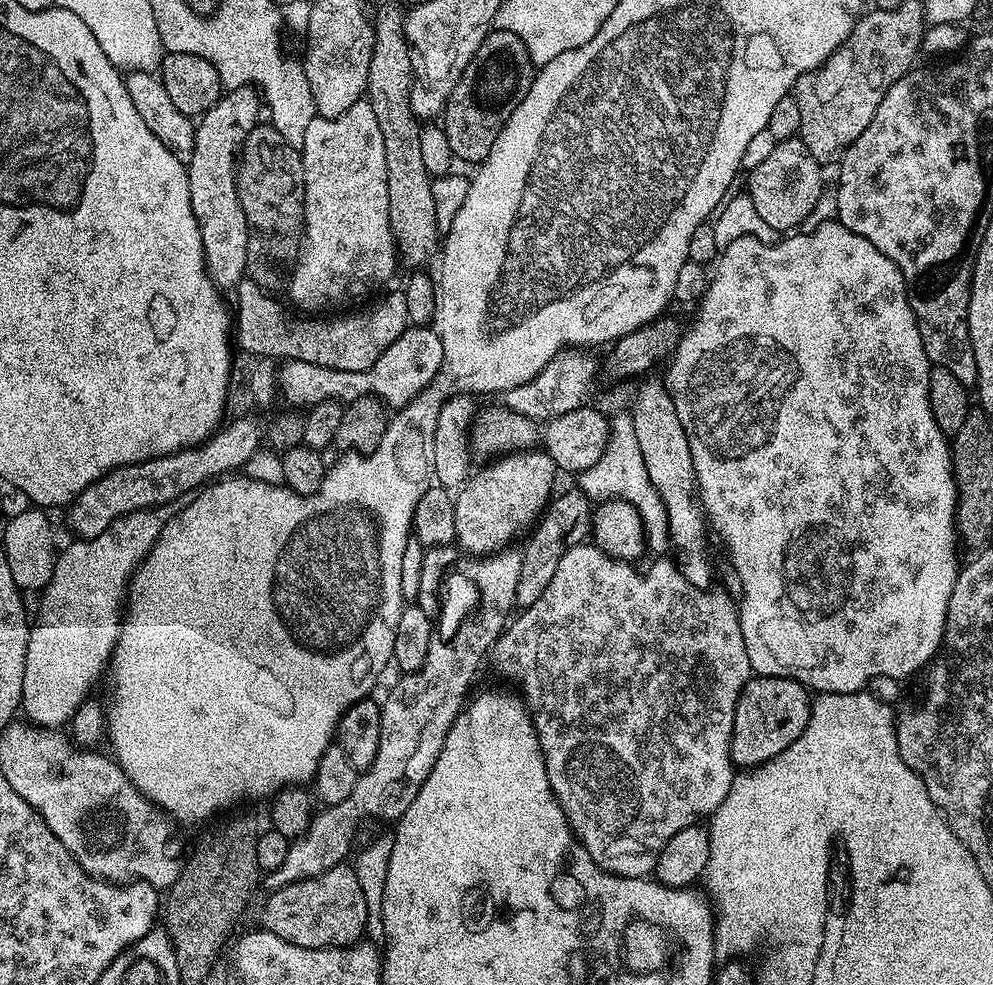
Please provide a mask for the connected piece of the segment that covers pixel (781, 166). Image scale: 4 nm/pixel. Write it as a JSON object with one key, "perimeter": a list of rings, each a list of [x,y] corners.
{"perimeter":[[[799,138],[776,142],[770,154],[758,162],[748,173],[746,194],[753,200],[760,222],[778,234],[799,229],[804,219],[811,217],[820,196],[826,192],[822,166],[806,150]]]}

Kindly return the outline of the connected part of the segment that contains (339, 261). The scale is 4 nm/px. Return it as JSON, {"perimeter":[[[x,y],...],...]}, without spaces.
{"perimeter":[[[361,98],[346,114],[331,120],[317,115],[314,122],[306,129],[306,138],[300,157],[304,163],[304,238],[300,245],[300,254],[296,257],[296,267],[286,285],[286,293],[301,308],[304,314],[324,314],[329,310],[336,310],[343,300],[352,300],[363,292],[371,290],[375,284],[384,284],[392,276],[392,271],[398,265],[396,241],[390,230],[390,194],[386,194],[386,150],[382,146],[382,130],[378,130],[378,118],[374,118],[374,110],[369,106],[367,99]]]}

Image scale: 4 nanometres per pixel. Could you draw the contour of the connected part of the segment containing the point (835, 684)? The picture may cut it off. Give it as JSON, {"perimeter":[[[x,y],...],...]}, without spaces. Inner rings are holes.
{"perimeter":[[[820,222],[815,227],[817,228],[813,232],[804,233],[804,230],[800,230],[795,234],[785,235],[773,243],[762,241],[754,236],[744,236],[722,249],[719,253],[720,265],[717,266],[716,272],[714,268],[711,273],[704,297],[699,300],[698,307],[695,309],[697,310],[696,321],[693,322],[689,332],[687,329],[681,335],[680,344],[670,357],[666,383],[670,398],[674,402],[674,410],[678,410],[678,418],[682,418],[682,426],[694,450],[696,483],[706,518],[711,529],[714,532],[716,530],[724,539],[724,544],[728,547],[728,556],[732,559],[732,568],[740,579],[740,592],[744,595],[744,601],[742,599],[739,601],[738,611],[742,638],[746,642],[746,658],[750,658],[753,673],[757,676],[790,678],[816,694],[825,692],[846,694],[867,689],[868,683],[878,679],[879,676],[885,676],[888,680],[900,680],[903,676],[912,676],[920,667],[921,671],[931,661],[944,642],[946,610],[950,602],[950,594],[954,590],[956,575],[960,573],[962,564],[961,561],[956,561],[958,533],[956,531],[956,479],[952,477],[952,449],[949,437],[944,435],[938,422],[934,422],[934,414],[930,410],[928,387],[933,365],[929,364],[928,355],[922,346],[922,334],[918,330],[916,315],[908,301],[908,288],[904,284],[904,276],[898,270],[898,266],[894,266],[894,262],[890,262],[890,258],[886,258],[886,254],[882,254],[878,246],[874,246],[874,242],[866,242],[866,238],[854,234],[854,230],[850,230],[846,225],[839,222]]]}

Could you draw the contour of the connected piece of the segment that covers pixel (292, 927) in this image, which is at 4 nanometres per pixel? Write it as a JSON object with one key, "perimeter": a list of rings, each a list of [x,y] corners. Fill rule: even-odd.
{"perimeter":[[[345,862],[309,880],[299,880],[275,889],[260,912],[263,931],[278,934],[294,946],[307,948],[347,948],[365,935],[368,927],[366,898],[358,883],[358,874]]]}

